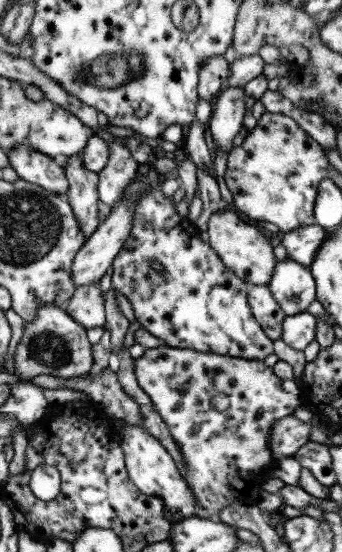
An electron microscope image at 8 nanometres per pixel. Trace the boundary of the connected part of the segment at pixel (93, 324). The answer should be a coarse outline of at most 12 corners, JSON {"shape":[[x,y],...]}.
{"shape":[[97,281],[76,287],[62,307],[85,330],[104,326]]}

